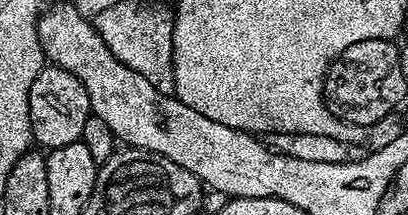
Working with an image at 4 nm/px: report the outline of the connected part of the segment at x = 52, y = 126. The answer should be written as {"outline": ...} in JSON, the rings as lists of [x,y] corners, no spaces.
{"outline":[[[51,63],[45,64],[44,69],[38,71],[38,79],[30,83],[30,123],[33,142],[44,151],[66,147],[66,143],[80,140],[82,127],[86,127],[86,119],[90,116],[92,108],[90,95],[86,95],[86,87],[82,87],[82,83],[78,83],[78,79],[70,71]]]}

